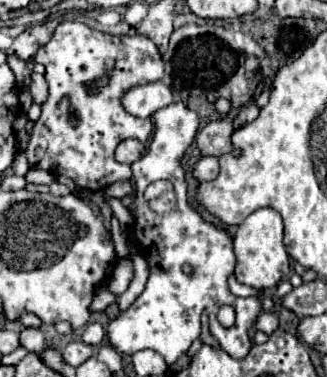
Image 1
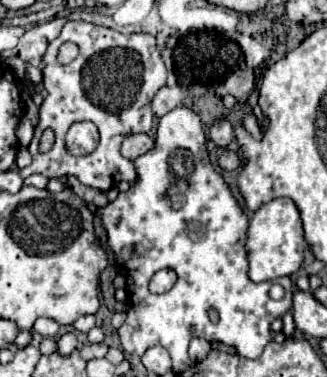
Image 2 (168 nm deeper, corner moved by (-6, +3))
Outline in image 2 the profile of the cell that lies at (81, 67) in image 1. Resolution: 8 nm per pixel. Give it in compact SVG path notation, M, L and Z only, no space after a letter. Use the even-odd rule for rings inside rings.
M66 22L62 34L48 44L44 54L44 88L48 96L40 108L40 122L34 130L34 138L28 146L32 164L20 170L22 178L32 174L44 174L48 178L76 176L82 184L110 190L118 182L134 182L134 162L120 154L120 144L130 134L150 132L154 114L150 102L154 94L166 84L166 66L152 34L122 34L110 28L102 28L90 22ZM64 42L78 46L78 56L70 64L58 64L58 48ZM76 122L92 122L98 126L100 140L94 152L74 156L66 150L66 132ZM50 128L56 134L56 142L50 152L40 152L38 142L42 132Z

